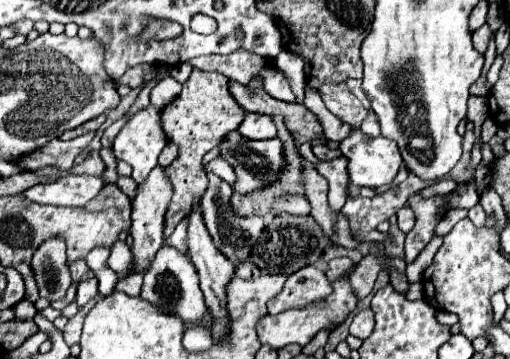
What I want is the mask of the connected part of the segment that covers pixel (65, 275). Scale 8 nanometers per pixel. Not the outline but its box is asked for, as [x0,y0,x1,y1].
[32,238,72,302]

